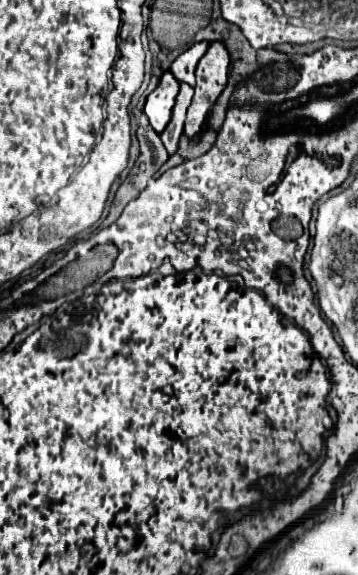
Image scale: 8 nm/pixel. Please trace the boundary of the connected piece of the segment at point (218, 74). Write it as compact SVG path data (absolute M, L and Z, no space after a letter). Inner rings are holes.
M212 42L204 58L200 60L196 68L196 88L194 98L188 108L188 118L184 132L192 138L200 132L208 110L216 102L216 98L222 94L226 80L228 80L228 68L230 68L230 56L222 42Z

